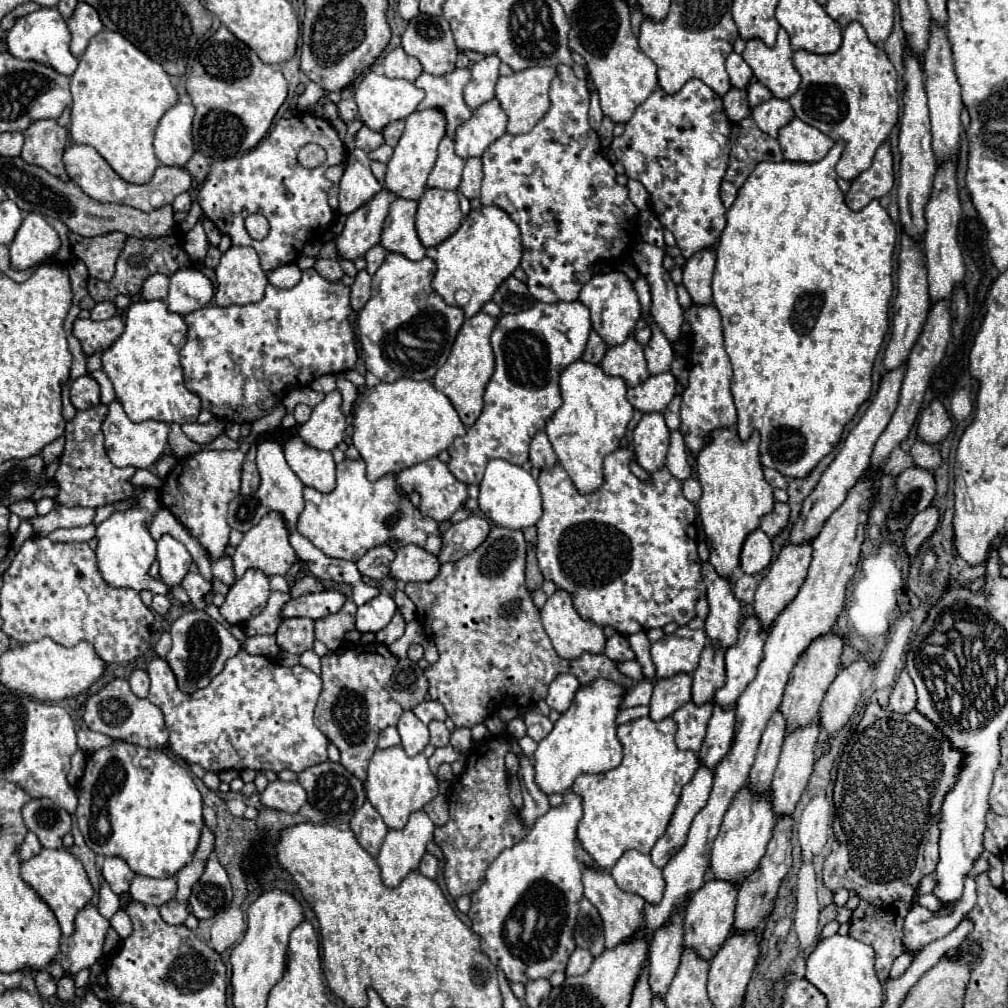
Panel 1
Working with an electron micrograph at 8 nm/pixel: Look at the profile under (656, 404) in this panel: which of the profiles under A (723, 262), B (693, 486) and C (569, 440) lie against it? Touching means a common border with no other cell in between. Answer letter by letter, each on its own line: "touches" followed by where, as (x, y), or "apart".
A: apart
B: apart
C: touches (628, 401)

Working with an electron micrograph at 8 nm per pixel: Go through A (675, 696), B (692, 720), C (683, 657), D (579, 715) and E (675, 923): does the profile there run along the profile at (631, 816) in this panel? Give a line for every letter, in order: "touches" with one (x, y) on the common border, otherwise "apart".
A: touches (659, 720)
B: touches (676, 743)
C: apart
D: touches (605, 770)
E: apart

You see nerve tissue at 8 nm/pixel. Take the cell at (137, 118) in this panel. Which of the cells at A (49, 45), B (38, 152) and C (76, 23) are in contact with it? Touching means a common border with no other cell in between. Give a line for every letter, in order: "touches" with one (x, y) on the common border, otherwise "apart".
A: touches (76, 67)
B: touches (69, 135)
C: touches (88, 43)

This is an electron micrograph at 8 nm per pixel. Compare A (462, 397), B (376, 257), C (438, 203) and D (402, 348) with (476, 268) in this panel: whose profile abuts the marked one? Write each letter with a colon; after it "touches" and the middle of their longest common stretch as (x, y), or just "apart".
A: touches (473, 316)
B: apart
C: touches (449, 236)
D: touches (436, 291)

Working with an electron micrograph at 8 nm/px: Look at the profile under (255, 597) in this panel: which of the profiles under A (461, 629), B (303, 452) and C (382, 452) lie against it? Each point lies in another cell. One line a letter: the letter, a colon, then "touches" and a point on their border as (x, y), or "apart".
A: apart
B: apart
C: apart

